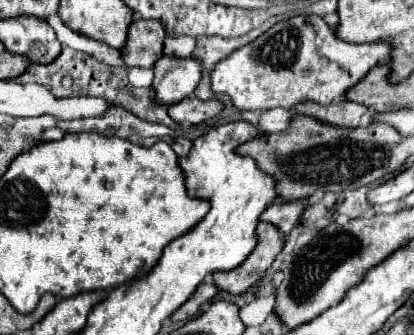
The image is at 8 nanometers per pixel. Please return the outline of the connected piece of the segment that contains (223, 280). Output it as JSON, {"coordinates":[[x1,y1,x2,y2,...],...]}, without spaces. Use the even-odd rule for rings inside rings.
{"coordinates":[[259,222,257,224,257,236,259,236,257,248,247,256,247,260,239,268,213,274,213,282,221,290,227,290,231,294,247,292,257,280,263,278,263,274,271,268,277,254,285,246,285,236,273,224]]}

